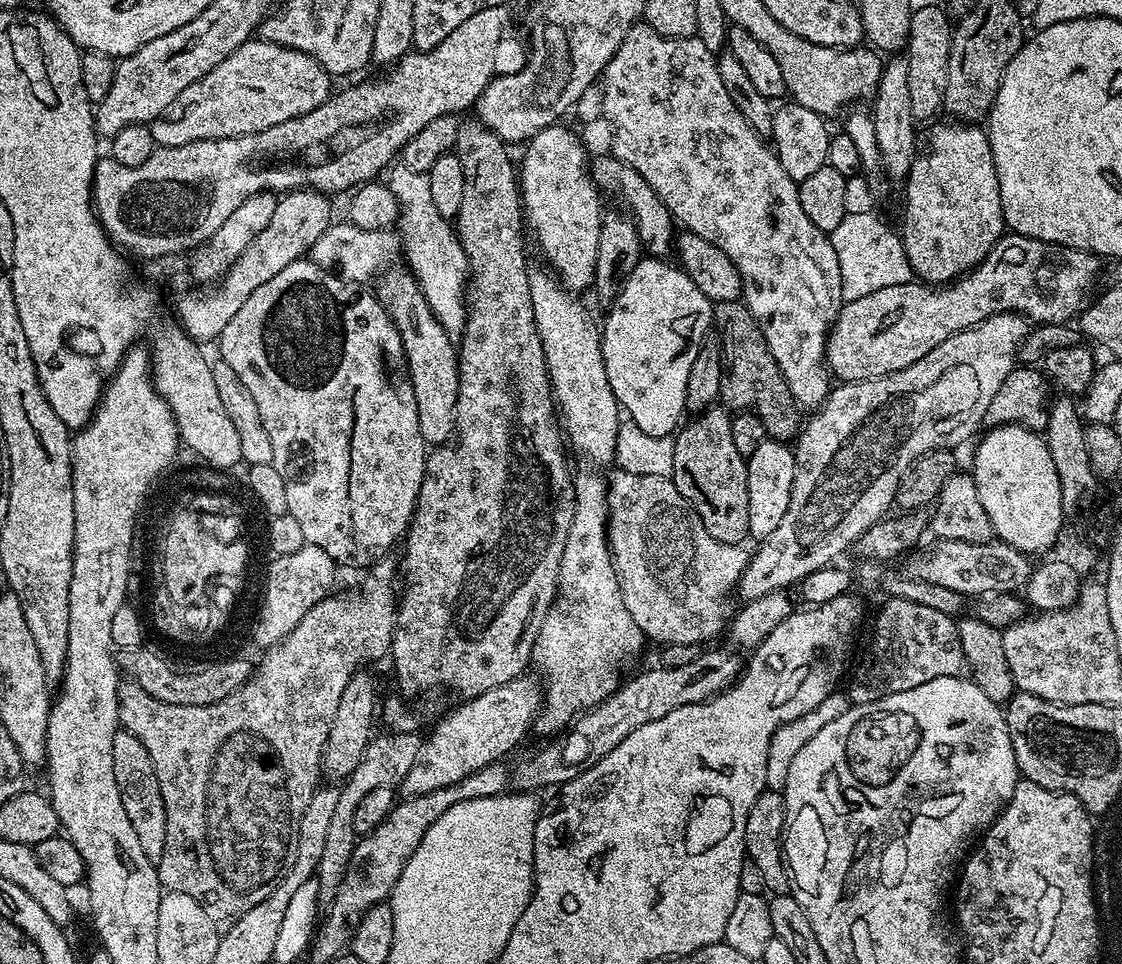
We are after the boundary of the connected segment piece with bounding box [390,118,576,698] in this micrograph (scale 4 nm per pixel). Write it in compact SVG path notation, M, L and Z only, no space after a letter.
M478 118L461 119L455 154L462 162L462 174L466 174L466 191L462 197L462 210L458 210L454 221L454 231L460 238L464 253L471 269L470 283L466 288L466 319L464 331L458 340L458 359L460 362L460 393L456 403L456 431L454 439L446 444L433 447L427 453L424 466L424 481L416 499L416 512L402 540L404 557L399 557L398 572L402 577L402 591L398 596L396 610L396 629L392 632L390 661L396 667L400 679L401 693L428 692L431 688L449 688L460 698L471 698L494 686L502 686L511 680L525 675L524 667L529 667L532 647L538 638L538 630L556 600L558 570L562 566L562 550L566 550L566 534L570 534L570 522L576 505L576 489L573 477L568 477L568 460L564 457L566 440L562 435L562 424L558 419L558 408L552 395L552 383L548 377L546 358L542 354L542 342L534 322L534 306L530 302L530 282L528 274L530 263L524 253L524 232L526 236L526 217L520 198L518 168L512 164L509 145L498 138Z

